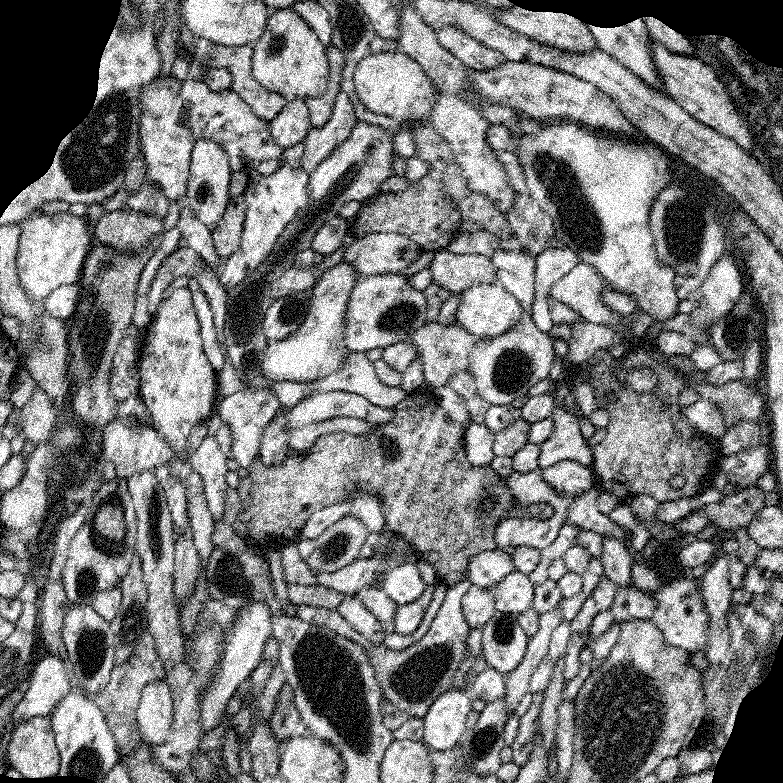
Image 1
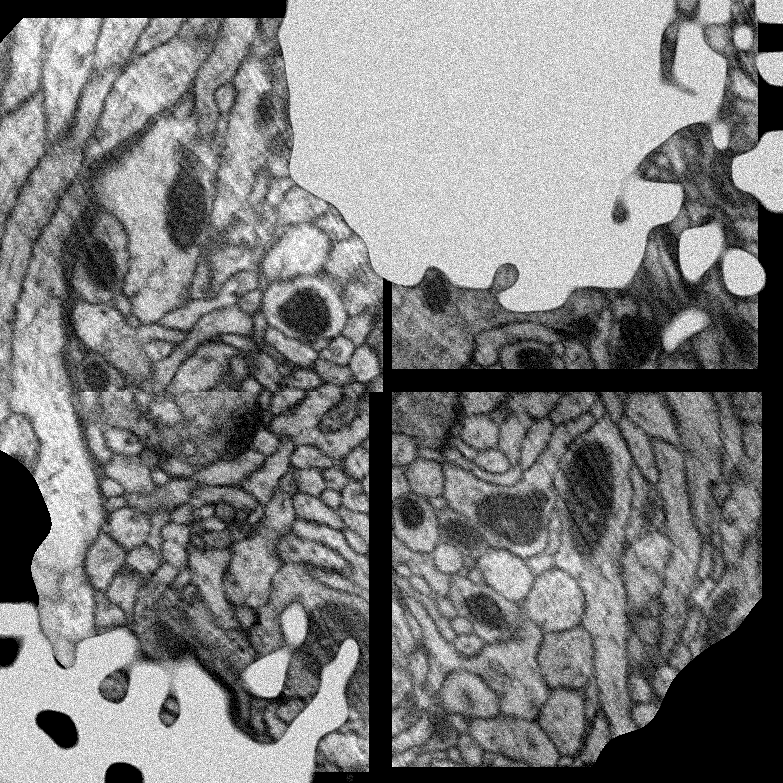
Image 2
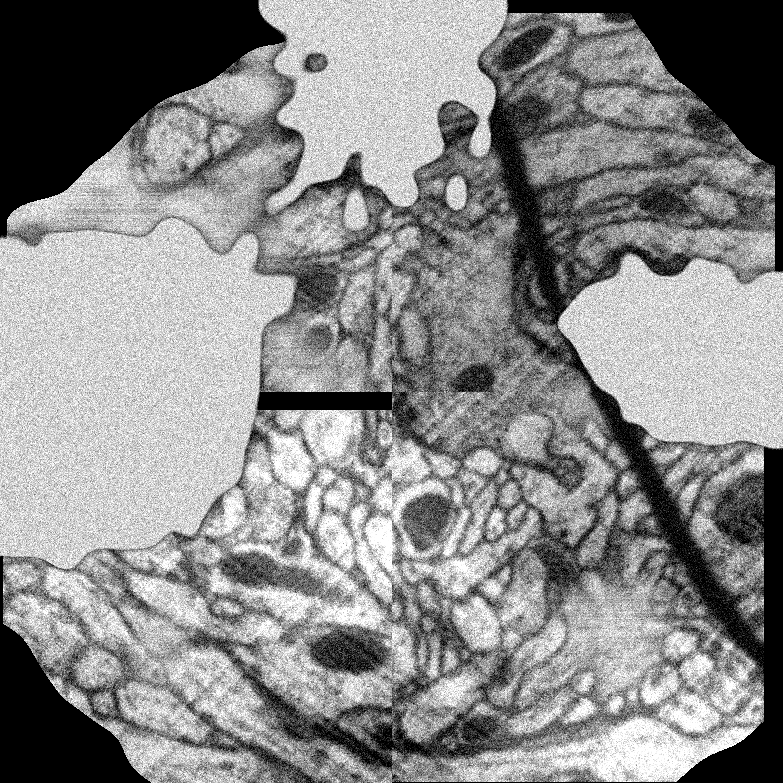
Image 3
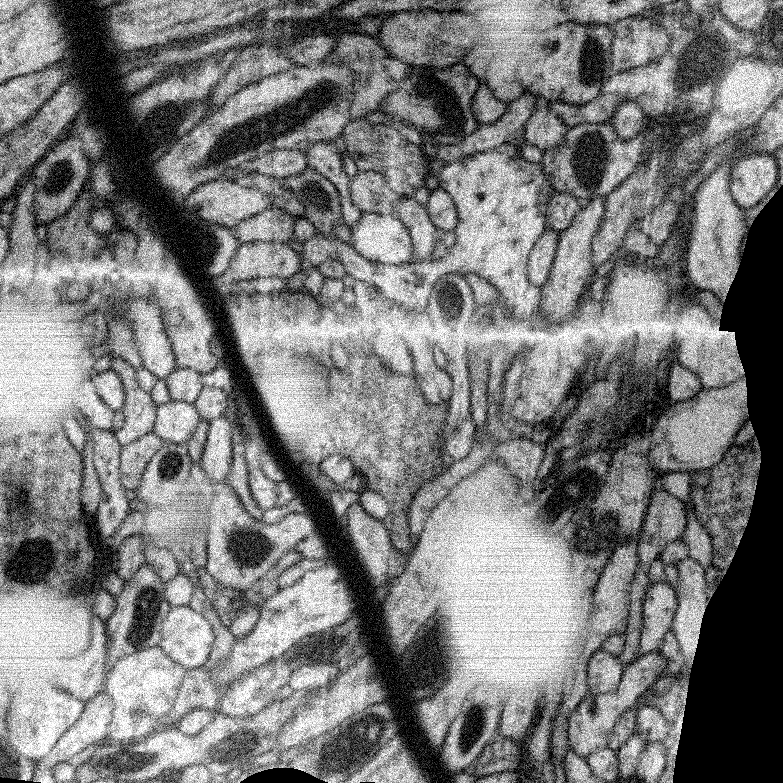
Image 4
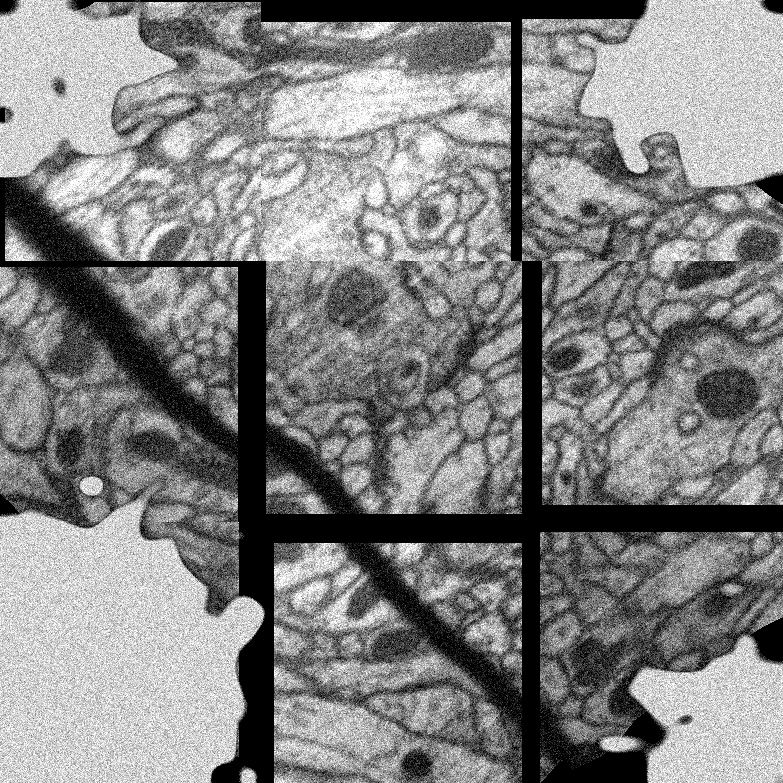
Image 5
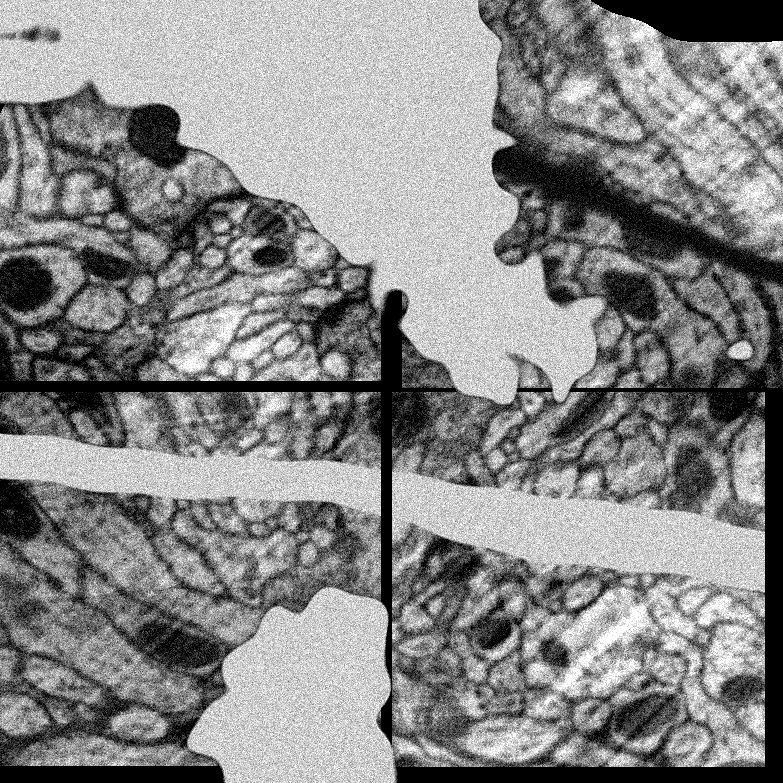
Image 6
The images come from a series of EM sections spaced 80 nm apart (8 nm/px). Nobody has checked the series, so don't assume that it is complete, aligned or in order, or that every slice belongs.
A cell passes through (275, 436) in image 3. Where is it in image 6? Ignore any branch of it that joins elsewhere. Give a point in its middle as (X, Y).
(603, 448)

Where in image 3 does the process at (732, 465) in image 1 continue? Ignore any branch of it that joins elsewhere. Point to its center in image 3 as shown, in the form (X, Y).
(631, 664)

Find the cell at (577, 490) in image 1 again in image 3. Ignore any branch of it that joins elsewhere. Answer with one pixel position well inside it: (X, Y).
(453, 578)

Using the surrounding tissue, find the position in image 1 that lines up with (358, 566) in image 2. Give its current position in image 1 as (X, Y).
(571, 655)

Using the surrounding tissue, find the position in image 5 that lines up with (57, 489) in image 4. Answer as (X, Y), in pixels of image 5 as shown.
(653, 422)

